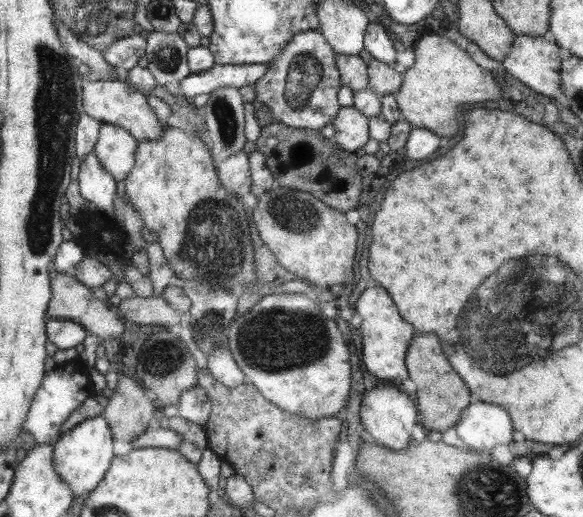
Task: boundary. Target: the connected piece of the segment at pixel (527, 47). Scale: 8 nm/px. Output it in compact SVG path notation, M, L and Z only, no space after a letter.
M515 35L514 44L506 55L506 59L502 61L502 66L511 77L526 85L531 91L551 98L555 98L561 93L559 65L562 65L562 63L559 59L557 44L545 41L543 36L531 35Z

